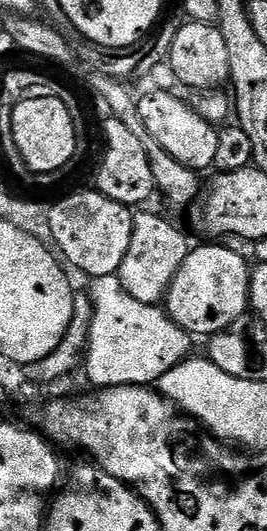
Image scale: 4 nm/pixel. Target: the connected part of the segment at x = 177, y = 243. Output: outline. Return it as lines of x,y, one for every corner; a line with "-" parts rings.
138,210
134,212
134,221
132,222
132,242
128,242
128,254
124,254
124,262
121,266
118,267
118,271
116,273
118,281
122,283
122,289
126,291
128,294
132,296
132,298
136,298
136,302
144,302
145,304
158,304
159,301
165,297
166,293
170,291
170,287
172,286
172,282
176,278
176,274
180,270
180,266
184,262
184,258
190,252
192,247
191,241
186,241
186,236
181,232
180,229
177,228
176,225
173,224
170,220
165,220
162,216
157,216
154,212
142,212
146,210

